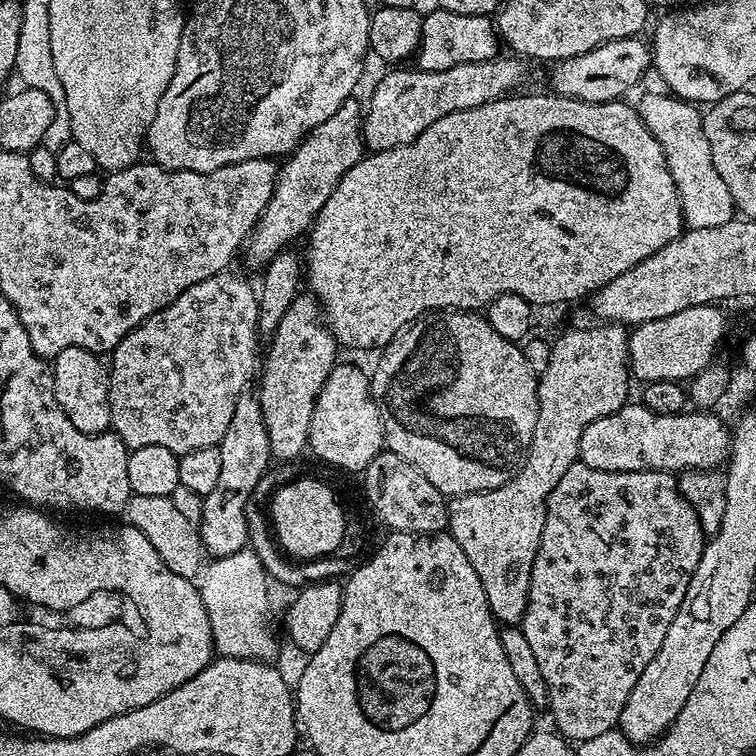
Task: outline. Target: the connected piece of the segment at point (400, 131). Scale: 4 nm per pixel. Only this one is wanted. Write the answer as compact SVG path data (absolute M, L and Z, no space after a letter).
M501 54L486 62L450 66L450 70L421 72L415 66L388 70L377 82L363 109L363 147L373 153L412 144L422 130L434 126L434 122L438 122L438 118L446 118L446 114L470 110L515 93L519 89L516 87L524 80L524 64L525 61L515 55Z

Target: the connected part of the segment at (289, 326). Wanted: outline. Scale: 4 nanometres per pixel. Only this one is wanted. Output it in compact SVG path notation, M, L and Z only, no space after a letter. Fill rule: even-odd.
M297 294L270 340L272 345L265 356L263 353L262 371L258 376L266 434L270 438L272 456L277 461L296 462L308 448L310 418L314 418L314 406L322 386L338 363L338 345L322 319L320 304L311 294Z

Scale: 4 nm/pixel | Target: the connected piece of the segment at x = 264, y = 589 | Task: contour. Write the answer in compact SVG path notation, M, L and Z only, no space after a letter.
M245 546L234 554L217 556L205 567L199 581L200 597L210 618L212 646L220 656L243 660L271 661L276 652L276 636L268 625L268 584L270 577L252 549Z

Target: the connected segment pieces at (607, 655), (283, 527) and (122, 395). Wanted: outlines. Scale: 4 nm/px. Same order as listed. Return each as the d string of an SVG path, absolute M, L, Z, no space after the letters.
M577 462L568 467L566 474L562 474L558 481L558 486L550 490L546 522L542 526L542 538L538 542L538 554L534 558L530 574L530 594L526 602L522 629L548 687L547 711L552 711L552 716L556 719L555 731L565 740L579 742L598 738L598 734L611 732L619 725L622 706L626 706L626 698L630 698L634 682L638 682L642 670L646 670L654 654L658 654L658 646L662 646L662 638L666 638L666 630L670 630L670 622L674 622L674 614L678 606L682 606L682 598L686 598L686 586L690 586L690 578L694 570L698 570L705 543L706 537L698 514L694 512L694 506L686 502L680 489L680 481L671 472L607 472L594 470Z
M297 478L276 489L270 500L270 524L279 547L289 557L313 561L331 557L344 537L346 517L336 496L320 480Z
M225 270L220 272L217 276L206 278L202 282L198 282L194 286L190 286L190 290L186 290L182 294L178 294L178 298L174 298L174 302L170 302L170 306L166 306L162 310L158 310L158 314L150 314L148 320L143 320L137 328L130 334L126 334L118 342L118 346L112 349L110 353L110 367L108 368L108 393L110 394L110 418L112 419L111 431L122 438L122 442L128 449L141 448L142 446L166 446L166 450L176 453L177 456L186 454L190 450L202 450L202 446L218 446L222 442L222 438L226 434L226 429L230 426L230 417L234 415L234 406L238 402L240 395L249 387L248 383L253 383L254 377L258 372L258 352L256 356L256 336L258 337L258 329L260 326L260 302L258 299L258 292L255 287L252 288L240 276L231 276L231 271Z

